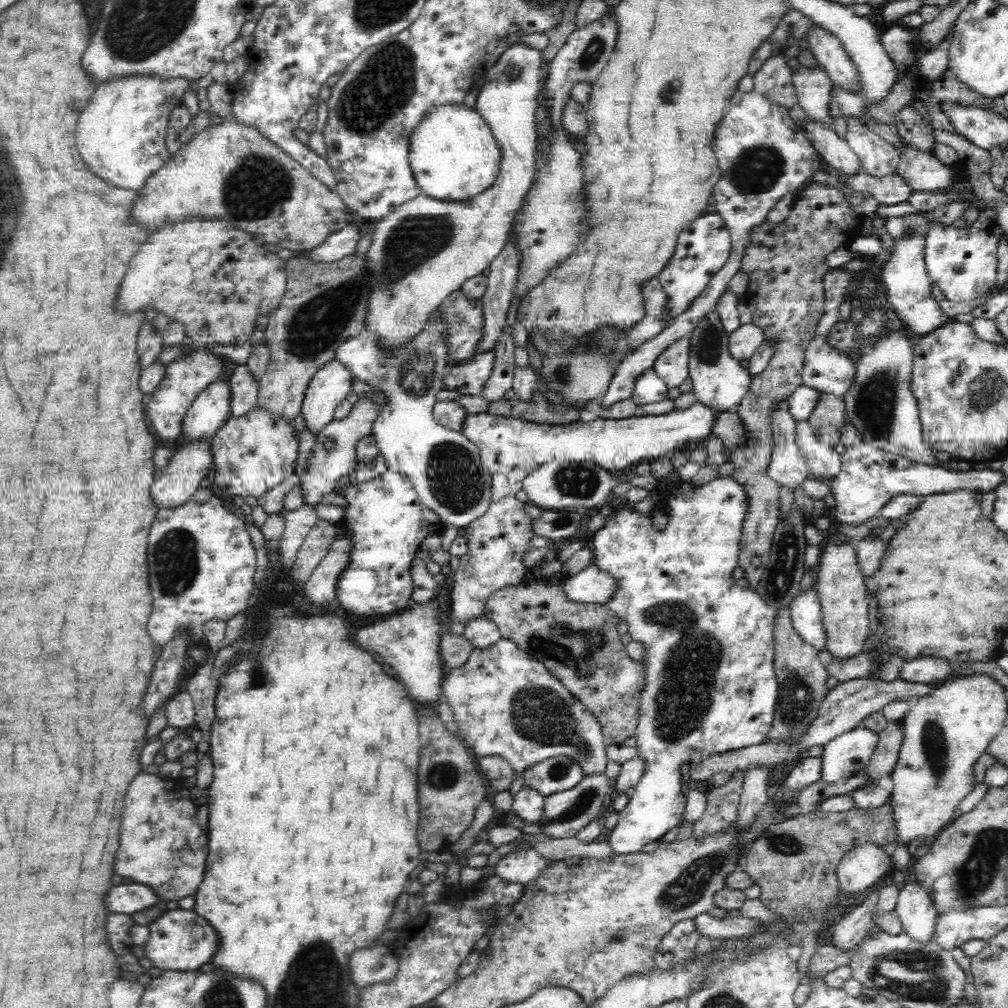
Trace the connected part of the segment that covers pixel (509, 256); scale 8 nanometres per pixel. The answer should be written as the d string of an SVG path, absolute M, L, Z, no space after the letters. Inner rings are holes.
M508 239L507 244L490 267L487 289L481 296L484 311L484 340L477 346L477 354L494 348L506 324L506 310L510 306L512 290L519 276L520 249Z

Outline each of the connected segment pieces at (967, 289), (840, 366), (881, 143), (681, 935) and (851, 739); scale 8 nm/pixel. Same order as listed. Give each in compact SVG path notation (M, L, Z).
M931 225L925 238L925 270L929 280L940 288L943 298L952 302L968 302L992 295L997 276L998 238L992 233L950 225Z
M816 335L805 349L803 384L819 392L844 397L854 381L854 361L832 349L828 338Z
M848 117L847 122L848 128L845 139L861 162L861 172L876 178L896 175L896 169L900 162L901 153L894 149L880 135L874 133L872 130L868 130L866 126L862 125L862 123L856 119L856 117Z
M693 918L677 922L658 945L655 953L657 968L672 968L688 961L693 956L700 937Z
M864 727L850 729L830 740L820 757L820 779L838 784L857 775L870 762L878 740L874 731Z

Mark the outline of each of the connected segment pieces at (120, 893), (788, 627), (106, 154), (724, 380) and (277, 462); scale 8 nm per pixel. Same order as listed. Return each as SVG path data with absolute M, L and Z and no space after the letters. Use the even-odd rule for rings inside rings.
M120 883L110 892L110 912L131 915L158 902L156 893L145 884Z
M789 604L776 610L773 639L775 642L775 676L778 682L778 703L774 722L767 736L768 741L790 741L801 736L817 717L819 707L829 689L826 680L829 673L818 658L817 650L802 640L793 627Z
M146 75L114 76L114 79L98 84L84 112L80 114L76 128L78 152L82 152L86 166L112 187L140 191L142 184L172 157L166 149L166 136L170 129L168 116L176 106L182 104L189 85L190 81L184 77L160 79L158 76Z
M715 306L714 311L708 313L691 332L691 348L689 356L689 377L692 381L691 392L695 396L695 400L700 401L703 405L708 405L716 409L716 411L734 412L740 401L744 398L744 395L748 392L751 384L751 376L747 368L740 365L740 361L734 359L728 352L729 349L729 335L724 331L720 319L718 319L718 313L716 313Z
M252 407L244 416L232 417L210 437L210 453L212 453L212 468L214 472L214 489L220 489L230 496L254 496L257 500L278 486L288 476L292 476L297 466L294 464L298 450L298 439L294 428L282 416L274 416L262 407Z

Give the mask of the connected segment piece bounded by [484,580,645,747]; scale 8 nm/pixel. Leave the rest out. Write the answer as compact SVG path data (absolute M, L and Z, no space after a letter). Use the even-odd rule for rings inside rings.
M522 580L514 587L498 589L487 600L484 616L496 624L502 639L514 641L522 651L538 659L589 712L594 714L600 723L606 747L634 740L642 708L645 670L640 661L635 661L626 653L626 647L618 635L618 616L612 611L606 611L602 604L582 604L570 600L564 595L561 585L548 586L544 585L543 581L529 584Z

